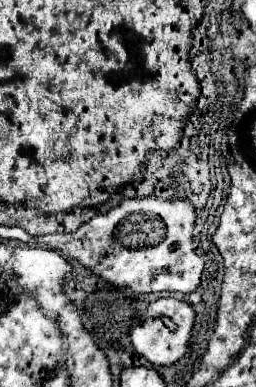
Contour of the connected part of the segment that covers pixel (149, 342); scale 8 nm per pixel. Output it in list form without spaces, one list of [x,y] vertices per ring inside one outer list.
[[[160,298],[148,304],[142,324],[132,330],[130,340],[134,350],[144,356],[154,366],[168,366],[180,360],[186,354],[186,344],[194,326],[194,310],[188,302],[180,302],[176,298]]]

